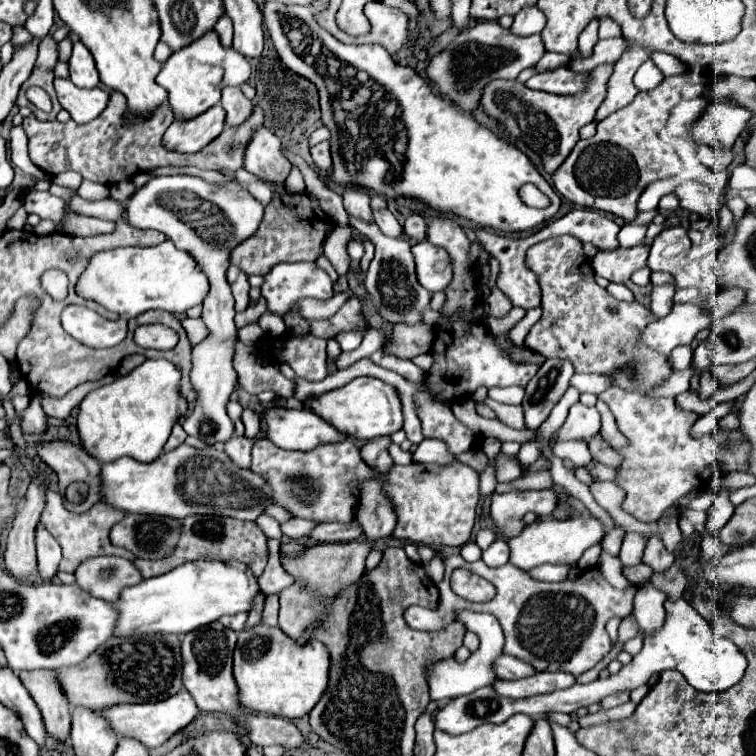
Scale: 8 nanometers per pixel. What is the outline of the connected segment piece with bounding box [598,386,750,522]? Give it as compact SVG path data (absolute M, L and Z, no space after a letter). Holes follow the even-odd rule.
M612 386L598 394L598 400L608 404L616 424L620 426L620 432L630 440L630 446L620 450L624 462L618 468L616 484L626 490L622 508L640 522L656 522L678 498L692 490L704 490L712 478L708 470L712 470L714 464L724 464L724 472L744 472L748 466L750 444L740 430L718 432L718 438L710 434L696 440L688 434L688 430L698 420L698 414L682 412L674 398L650 398L640 392L626 392L618 386ZM722 440L732 440L734 444L730 444L728 450L720 450L718 446Z

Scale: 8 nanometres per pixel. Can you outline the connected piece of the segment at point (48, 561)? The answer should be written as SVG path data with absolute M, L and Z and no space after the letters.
M38 524L36 528L36 552L38 552L38 574L44 580L52 580L58 564L60 564L60 544L52 538L52 534Z

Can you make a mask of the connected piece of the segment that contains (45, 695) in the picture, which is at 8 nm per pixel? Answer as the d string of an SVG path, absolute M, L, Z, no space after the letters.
M32 670L20 672L20 680L36 700L48 734L66 740L70 736L70 704L58 684L58 674L54 670Z

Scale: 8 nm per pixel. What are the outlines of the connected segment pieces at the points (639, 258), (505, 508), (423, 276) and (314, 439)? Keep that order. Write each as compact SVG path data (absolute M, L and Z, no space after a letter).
M650 246L616 248L610 252L596 250L596 256L592 258L592 268L598 276L608 278L610 282L626 284L636 270L648 266L648 254Z
M512 490L504 494L492 494L492 520L500 528L506 538L520 534L524 528L522 516L526 512L534 512L544 518L550 516L558 506L558 498L554 490Z
M422 240L412 246L412 254L416 260L418 282L424 288L436 292L444 290L450 284L454 272L450 268L450 256L446 250L432 246L428 240Z
M270 408L266 410L268 440L284 450L310 452L318 444L336 444L338 440L352 440L352 436L338 432L326 420L316 416L312 410L288 410Z

